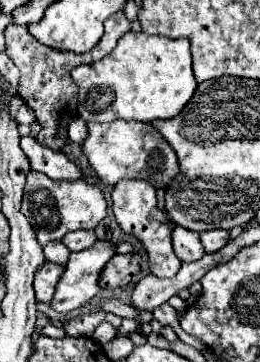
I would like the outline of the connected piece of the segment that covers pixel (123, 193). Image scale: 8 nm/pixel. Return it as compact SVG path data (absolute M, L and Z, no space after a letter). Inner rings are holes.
M122 179L120 183L114 185L112 201L114 201L114 207L112 207L114 217L116 217L118 225L122 227L122 231L136 235L142 241L142 245L146 247L148 257L150 257L150 271L156 277L174 277L180 271L182 263L172 251L170 233L172 233L174 225L156 207L156 189L144 179Z

